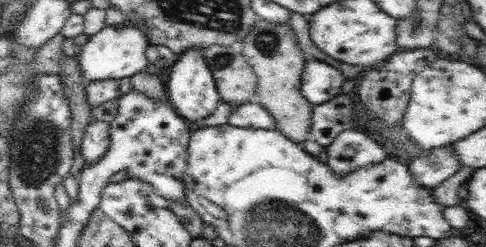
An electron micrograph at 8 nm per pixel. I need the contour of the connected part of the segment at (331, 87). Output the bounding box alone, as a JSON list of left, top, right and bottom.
[302,58,347,105]

